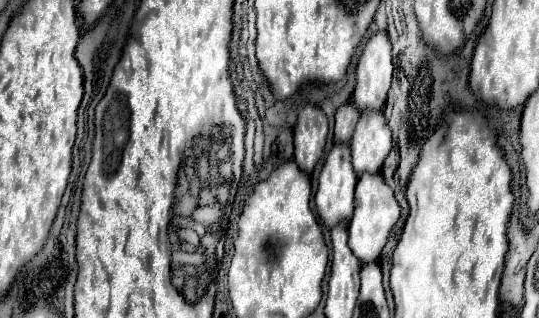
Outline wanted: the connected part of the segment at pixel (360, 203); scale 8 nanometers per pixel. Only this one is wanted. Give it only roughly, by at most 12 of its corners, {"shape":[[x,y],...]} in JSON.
{"shape":[[360,174],[348,246],[376,262],[400,208],[382,174]]}

